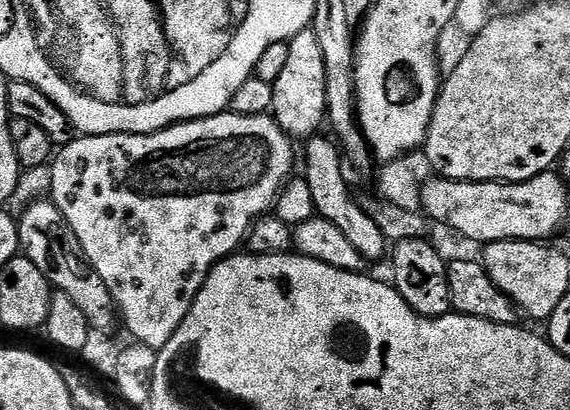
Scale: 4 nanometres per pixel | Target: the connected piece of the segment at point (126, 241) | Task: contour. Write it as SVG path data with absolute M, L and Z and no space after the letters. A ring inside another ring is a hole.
M223 112L214 114L210 118L198 118L195 122L180 122L161 130L155 134L109 134L108 136L75 137L73 142L61 147L49 167L51 172L51 186L49 197L59 212L68 220L72 232L76 232L76 240L80 240L80 248L84 248L86 259L100 272L100 280L108 288L114 298L117 313L126 321L130 334L135 343L147 345L148 348L163 350L172 340L172 336L180 328L180 324L188 316L204 280L210 275L210 269L217 262L229 258L245 243L250 229L263 214L271 213L275 209L278 192L286 185L294 170L295 143L287 138L286 133L274 123L270 114L260 116L240 116Z

